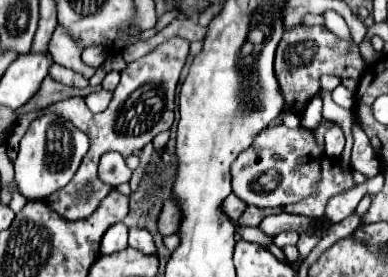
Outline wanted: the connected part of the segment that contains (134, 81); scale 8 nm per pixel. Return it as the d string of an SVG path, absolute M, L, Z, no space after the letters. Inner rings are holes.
M173 37L173 39L165 41L163 45L159 45L155 51L147 53L145 57L129 63L125 67L125 71L121 71L121 83L117 85L113 99L103 113L97 113L97 115L91 113L89 107L85 105L83 97L63 99L63 101L51 105L53 113L59 113L61 117L75 123L75 127L85 131L91 139L91 149L83 157L81 167L77 169L75 177L69 181L67 187L59 189L59 193L53 193L45 201L55 213L65 217L67 221L79 221L79 219L89 217L97 209L101 199L107 197L107 193L113 189L111 185L103 183L97 175L97 165L99 165L101 155L107 151L117 151L123 157L129 157L137 149L143 149L147 143L151 143L155 135L159 135L161 131L167 131L173 125L175 87L177 87L177 81L179 81L187 55L189 55L189 41L185 41L181 37ZM87 181L93 183L93 195L89 197L87 205L77 205L77 191Z

